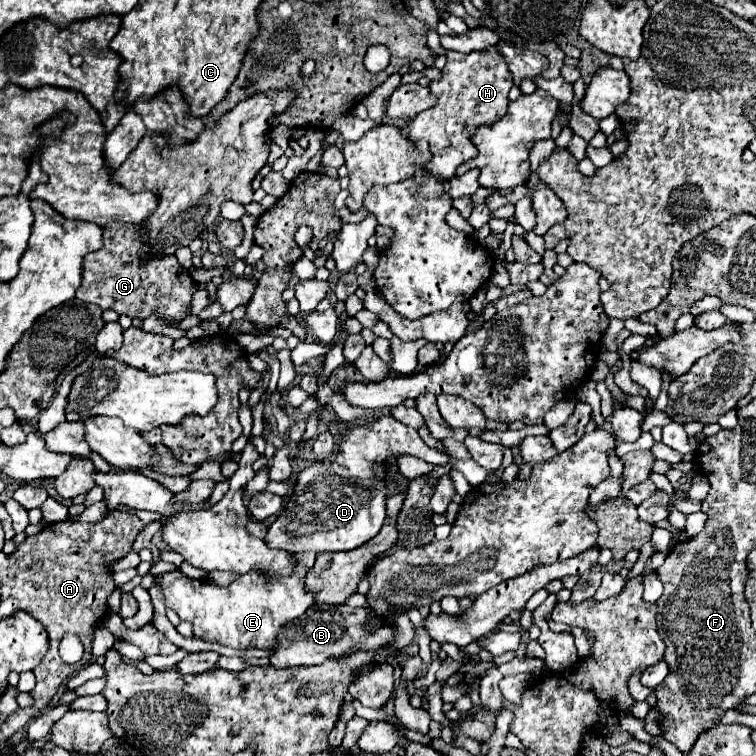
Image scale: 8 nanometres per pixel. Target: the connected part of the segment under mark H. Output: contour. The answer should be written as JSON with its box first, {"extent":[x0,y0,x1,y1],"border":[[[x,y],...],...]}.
{"extent":[406,44,512,180],"border":[[[496,44],[480,52],[460,54],[454,50],[446,52],[446,66],[442,68],[442,78],[430,82],[432,96],[436,96],[436,106],[416,114],[408,120],[406,136],[412,140],[426,139],[432,150],[432,160],[428,162],[428,172],[440,180],[450,180],[456,168],[470,158],[478,156],[478,148],[472,144],[464,128],[478,128],[500,120],[508,108],[508,92],[512,88],[512,74],[504,64]]]}

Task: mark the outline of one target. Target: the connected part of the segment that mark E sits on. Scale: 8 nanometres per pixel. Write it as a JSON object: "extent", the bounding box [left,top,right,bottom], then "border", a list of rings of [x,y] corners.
{"extent":[158,554,316,650],"border":[[[294,554],[298,564],[290,576],[266,582],[258,574],[246,574],[230,586],[214,586],[206,580],[188,578],[180,570],[158,576],[164,590],[166,608],[172,608],[182,620],[192,622],[194,636],[206,642],[218,642],[234,650],[274,648],[284,624],[300,618],[312,606],[312,594],[304,590],[304,576],[312,568],[316,554]]]}

